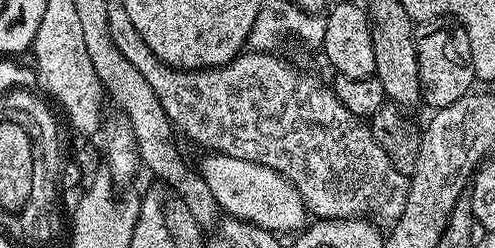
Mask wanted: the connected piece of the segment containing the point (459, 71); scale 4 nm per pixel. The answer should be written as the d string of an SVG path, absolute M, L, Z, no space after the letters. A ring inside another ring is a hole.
M440 20L422 21L414 28L415 55L419 65L421 100L436 111L463 99L474 88L471 47L464 35L452 33ZM457 36L457 37L456 37Z

